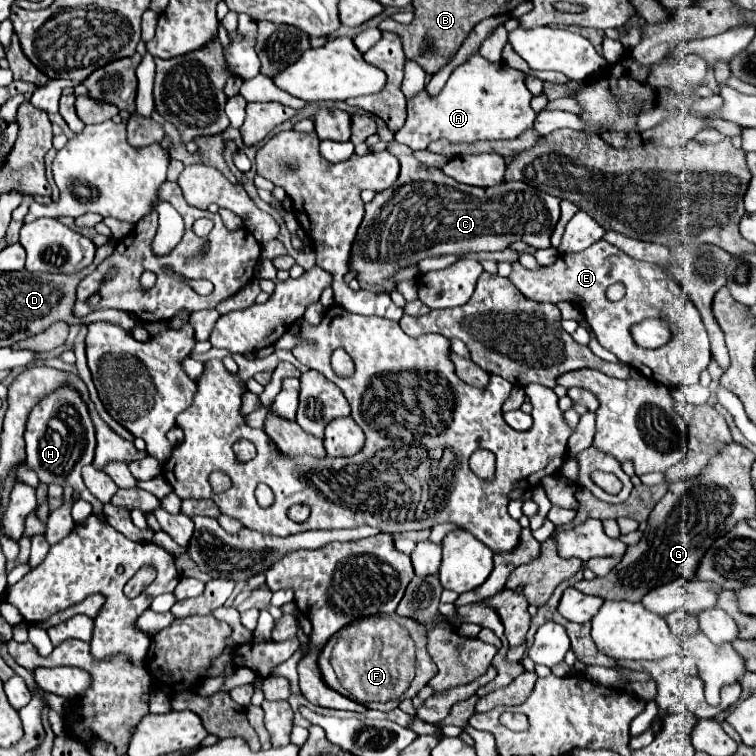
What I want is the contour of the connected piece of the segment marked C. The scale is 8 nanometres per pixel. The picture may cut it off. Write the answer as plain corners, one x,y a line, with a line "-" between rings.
392,141
388,143
386,151
394,153
394,157
398,157
400,161
400,175
398,175
398,185
386,189
386,191
378,191
376,197
366,205
366,215
364,215
364,221
360,223
358,227
358,233
356,233
356,239
354,239
354,245
352,245
352,251
350,251
350,271
356,273
356,279
360,283
368,283
368,285
382,285
386,293
392,293
396,289
396,283
394,283
394,275
402,269
402,267
408,267
408,265
416,265
420,263
422,259
428,259
428,257
440,257
440,255
454,255
454,253
470,253
470,251
502,251
506,247
510,247
510,243
516,243
516,241
524,241
536,249
546,249
550,247
550,235
554,231
554,225
558,223
558,217
560,217
560,199
554,197
554,195
548,195
544,191
538,191
522,181
502,181
500,185
496,187
472,187
472,185
462,185
458,181
454,181
452,177
444,175
440,169
434,169
434,167
428,167
424,163
420,163
414,155
412,155
412,149
398,143
398,141

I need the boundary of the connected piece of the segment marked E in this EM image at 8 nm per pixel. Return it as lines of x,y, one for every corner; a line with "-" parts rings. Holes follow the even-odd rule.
596,241
580,253
558,255
552,265
544,265
534,271
526,269
520,261
512,261
510,281
532,301
578,303
584,311
586,321
596,333
598,343
618,355
622,363
638,369
642,375
656,383
668,387
698,383
700,373
710,363
710,341
704,323
698,309
678,285
678,281
674,281
674,277
668,275
662,267
632,259
606,241
-
616,281
622,281
626,285
626,297
622,301
608,301
606,289
-
648,317
666,317
672,319
676,325
672,341
660,349
638,347
630,335
630,327

